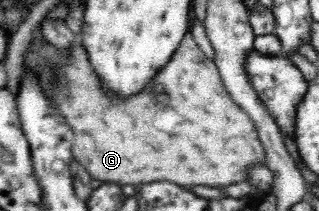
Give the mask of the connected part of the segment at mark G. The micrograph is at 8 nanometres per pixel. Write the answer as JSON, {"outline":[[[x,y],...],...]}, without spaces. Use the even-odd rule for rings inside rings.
{"outline":[[[191,33],[185,34],[183,40],[181,40],[181,44],[179,44],[177,48],[177,52],[173,54],[173,58],[170,58],[169,62],[167,62],[165,66],[163,66],[161,70],[157,72],[157,76],[155,76],[156,78],[146,87],[146,90],[144,92],[141,92],[139,95],[136,95],[135,98],[123,99],[123,100],[119,100],[119,102],[111,102],[111,100],[107,100],[107,98],[103,96],[103,92],[99,90],[99,82],[97,82],[97,80],[99,79],[97,79],[95,70],[92,69],[91,62],[88,61],[88,57],[86,52],[84,51],[84,47],[82,46],[82,44],[79,43],[79,41],[75,42],[75,45],[73,46],[73,50],[67,50],[67,51],[57,50],[56,47],[51,46],[49,42],[49,46],[45,48],[45,52],[41,52],[41,54],[39,54],[37,58],[33,58],[33,62],[35,62],[35,64],[39,64],[39,72],[37,72],[37,77],[38,77],[38,74],[41,74],[41,78],[43,78],[43,82],[45,82],[45,88],[47,88],[47,90],[49,90],[49,92],[51,92],[51,94],[55,96],[55,100],[53,101],[57,103],[58,112],[61,113],[61,116],[65,117],[65,120],[67,121],[67,123],[69,123],[70,128],[73,129],[74,141],[72,144],[72,157],[75,157],[75,159],[77,159],[77,161],[79,161],[79,163],[81,163],[81,165],[83,165],[86,168],[86,170],[90,173],[90,177],[93,180],[100,180],[103,183],[115,182],[117,186],[121,186],[121,187],[125,185],[129,186],[129,184],[131,186],[135,186],[137,184],[143,185],[150,182],[167,181],[167,182],[173,182],[174,185],[179,185],[179,186],[182,186],[183,188],[189,188],[192,186],[211,186],[211,188],[220,189],[220,188],[225,188],[225,186],[233,186],[233,184],[239,184],[239,182],[247,182],[247,180],[249,180],[249,177],[245,177],[245,174],[249,174],[249,166],[253,166],[254,163],[263,163],[267,165],[267,162],[265,162],[265,158],[266,158],[265,145],[263,145],[263,143],[261,142],[261,139],[259,138],[259,131],[257,131],[258,128],[257,128],[257,125],[255,124],[255,121],[253,121],[253,117],[251,117],[251,115],[249,115],[249,113],[247,113],[247,111],[245,111],[245,109],[243,109],[243,107],[241,107],[241,105],[239,105],[239,103],[237,103],[237,101],[235,101],[235,99],[231,97],[231,94],[228,92],[228,89],[225,87],[224,79],[221,77],[221,73],[219,73],[219,69],[217,68],[217,65],[215,64],[214,61],[211,61],[207,59],[207,57],[205,57],[205,53],[203,53],[203,50],[201,50],[201,48],[197,45],[197,42],[195,42]]]}

